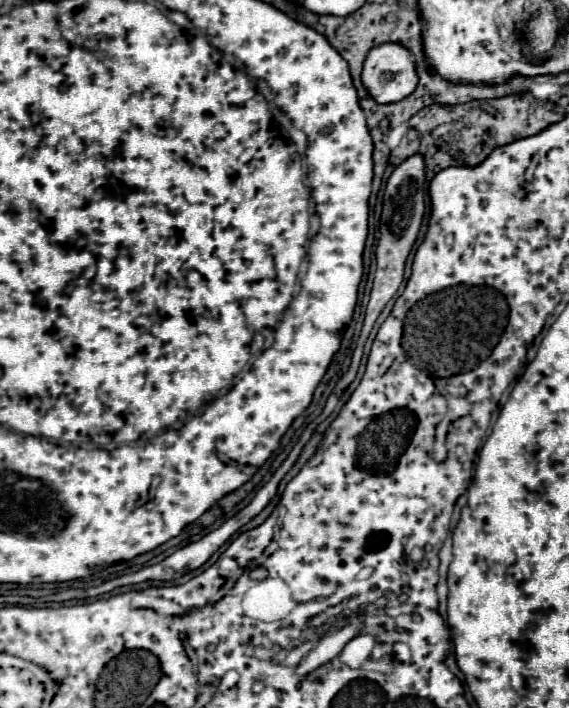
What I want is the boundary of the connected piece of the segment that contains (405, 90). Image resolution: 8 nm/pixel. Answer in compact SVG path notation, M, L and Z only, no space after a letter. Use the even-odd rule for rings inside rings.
M387 42L387 44L375 46L365 60L361 78L363 78L363 84L369 90L369 94L381 104L391 104L391 102L403 100L419 84L419 76L417 76L417 70L415 70L415 60L411 58L411 52L399 42Z

